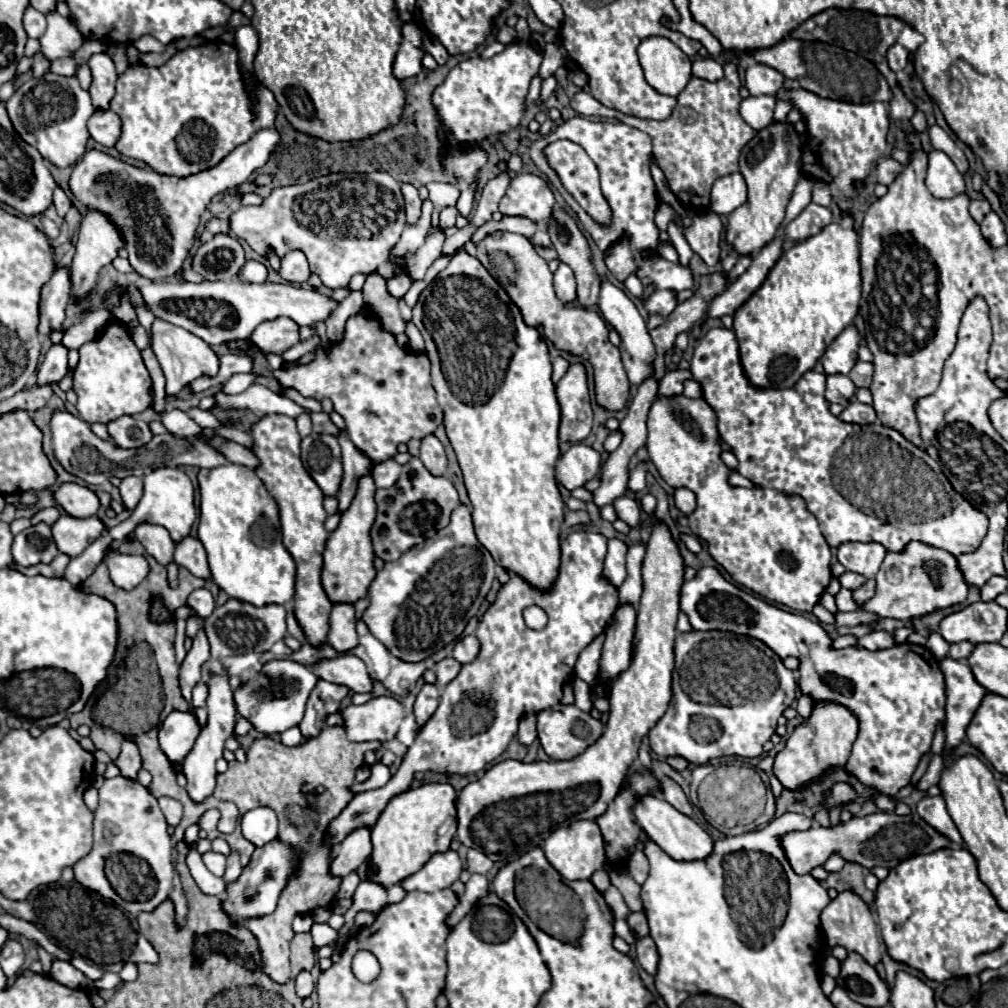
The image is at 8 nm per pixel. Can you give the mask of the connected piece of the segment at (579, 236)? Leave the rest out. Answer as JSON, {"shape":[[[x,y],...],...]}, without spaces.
{"shape":[[[555,209],[553,211],[553,221],[549,223],[549,237],[559,253],[559,259],[563,263],[567,263],[573,271],[575,271],[575,279],[577,279],[577,303],[585,309],[593,309],[597,305],[597,299],[599,299],[599,273],[595,271],[595,265],[591,261],[591,251],[589,251],[589,243],[587,239],[583,237],[583,233],[579,231],[577,223],[567,215],[563,213],[561,209]]]}

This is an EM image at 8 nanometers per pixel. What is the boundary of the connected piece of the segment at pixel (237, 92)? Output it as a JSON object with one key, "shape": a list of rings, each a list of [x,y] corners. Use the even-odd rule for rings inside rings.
{"shape":[[[215,39],[205,41],[199,47],[177,51],[177,55],[173,55],[163,67],[127,67],[127,71],[117,79],[117,93],[111,99],[111,111],[115,111],[123,121],[123,133],[115,145],[121,155],[147,163],[159,175],[189,177],[215,167],[237,145],[247,143],[259,129],[273,127],[279,107],[273,93],[263,87],[255,75],[251,75],[249,87],[247,73],[239,63],[237,47]]]}

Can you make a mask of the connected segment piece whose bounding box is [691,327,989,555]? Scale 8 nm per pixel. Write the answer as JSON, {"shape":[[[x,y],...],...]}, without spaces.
{"shape":[[[725,327],[709,329],[699,341],[691,359],[691,373],[701,383],[703,399],[719,415],[719,435],[739,461],[737,473],[759,487],[769,487],[785,495],[801,495],[807,509],[817,517],[829,547],[861,541],[881,543],[887,551],[905,551],[905,543],[921,541],[951,555],[961,555],[975,551],[987,535],[987,517],[951,487],[941,467],[921,447],[909,443],[899,431],[885,427],[881,421],[861,427],[833,417],[823,397],[823,373],[807,371],[789,389],[753,387],[741,367],[737,337]]]}

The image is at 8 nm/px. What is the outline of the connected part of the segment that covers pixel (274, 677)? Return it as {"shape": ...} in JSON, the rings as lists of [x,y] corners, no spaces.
{"shape":[[[271,661],[263,667],[261,675],[243,681],[241,689],[235,691],[237,713],[247,717],[253,727],[265,735],[283,733],[285,729],[301,723],[305,703],[317,681],[317,675],[305,665],[299,665],[295,661]]]}

